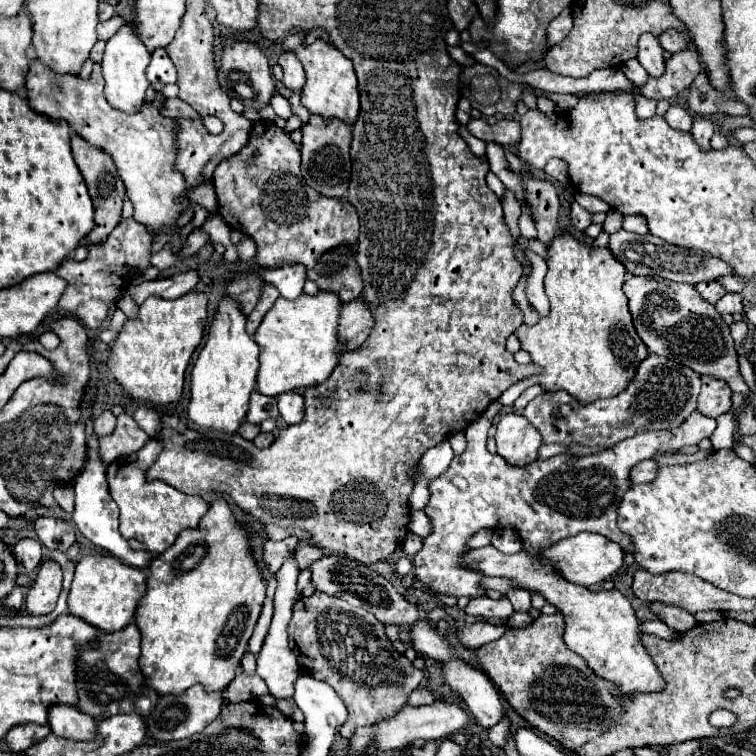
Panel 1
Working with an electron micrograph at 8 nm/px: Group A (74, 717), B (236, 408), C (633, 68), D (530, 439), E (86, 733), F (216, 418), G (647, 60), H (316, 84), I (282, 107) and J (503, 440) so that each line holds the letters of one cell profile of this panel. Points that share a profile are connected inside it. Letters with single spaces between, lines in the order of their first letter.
A E
B F
C
D J
G
H
I

